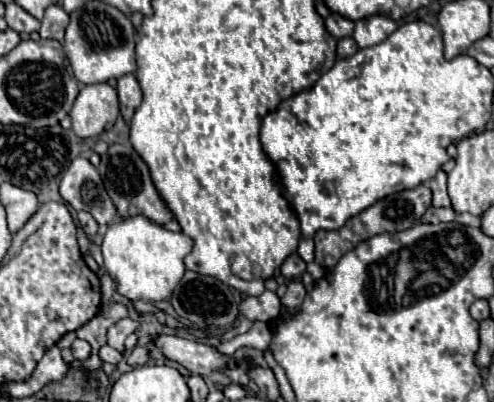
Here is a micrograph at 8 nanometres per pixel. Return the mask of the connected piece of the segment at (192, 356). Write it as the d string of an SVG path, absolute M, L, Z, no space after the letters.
M157 334L153 344L163 352L167 360L179 362L193 374L209 374L211 370L219 370L227 366L227 356L219 354L213 346L185 340L171 334Z

